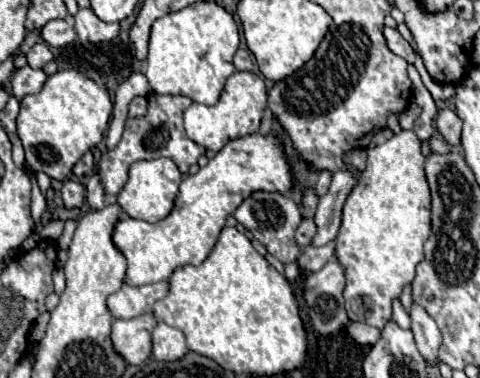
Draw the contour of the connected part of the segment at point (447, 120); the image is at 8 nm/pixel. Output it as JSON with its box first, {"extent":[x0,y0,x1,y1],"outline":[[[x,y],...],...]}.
{"extent":[436,110,462,146],"outline":[[[440,110],[436,118],[438,130],[444,136],[444,140],[452,146],[460,146],[460,132],[462,132],[462,120],[452,110]]]}

